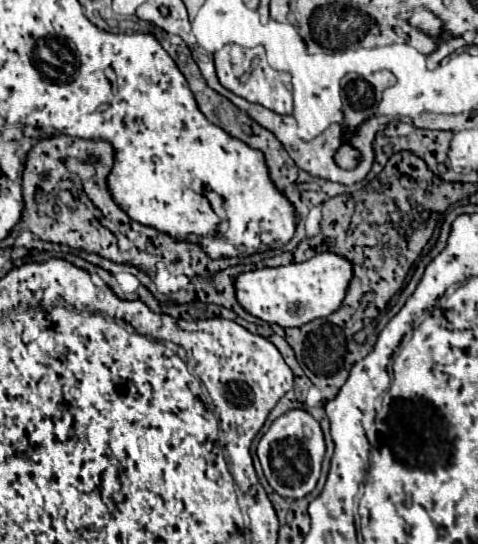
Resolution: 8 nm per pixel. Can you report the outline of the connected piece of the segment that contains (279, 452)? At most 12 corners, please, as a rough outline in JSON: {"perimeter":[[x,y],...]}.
{"perimeter":[[306,410],[272,422],[256,452],[282,498],[316,488],[326,452]]}

